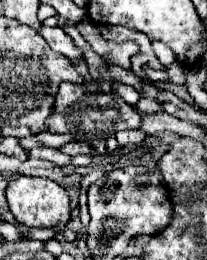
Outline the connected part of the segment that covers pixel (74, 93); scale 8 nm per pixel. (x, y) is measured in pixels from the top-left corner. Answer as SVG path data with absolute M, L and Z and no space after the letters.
M108 78L102 80L90 80L82 84L70 84L62 82L56 94L56 104L52 108L52 114L46 120L46 126L54 134L64 134L70 132L76 136L80 142L96 142L96 140L106 140L114 136L118 130L138 130L142 124L142 118L138 112L126 104L112 88L112 82Z

